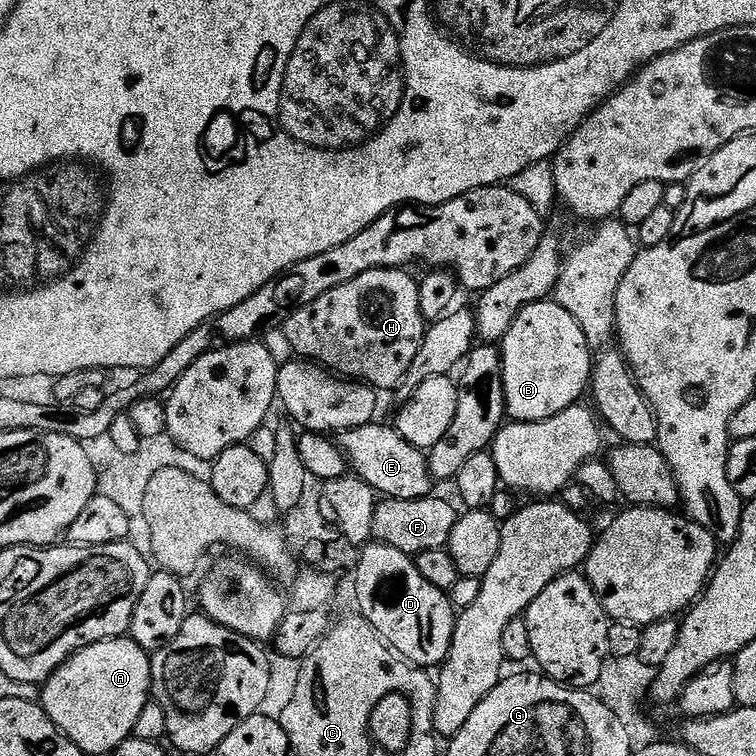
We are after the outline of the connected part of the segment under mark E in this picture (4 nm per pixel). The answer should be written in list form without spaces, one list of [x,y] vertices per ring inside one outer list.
[[[373,422],[361,428],[347,428],[346,431],[339,433],[338,447],[344,454],[347,467],[364,480],[376,494],[389,500],[417,500],[423,496],[433,495],[434,481],[428,468],[425,449],[416,448],[410,442],[406,442],[406,438],[402,438],[402,434],[396,431],[391,423],[380,423]]]

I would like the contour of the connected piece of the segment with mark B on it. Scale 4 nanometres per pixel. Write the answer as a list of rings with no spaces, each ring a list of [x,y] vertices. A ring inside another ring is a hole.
[[[555,299],[539,300],[527,304],[516,316],[510,330],[502,341],[502,359],[504,362],[504,406],[507,415],[521,424],[542,422],[562,414],[562,410],[573,407],[580,395],[587,393],[592,379],[594,363],[593,349],[588,347],[586,334],[582,334],[578,322],[558,306]]]

